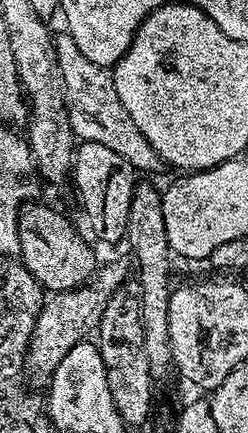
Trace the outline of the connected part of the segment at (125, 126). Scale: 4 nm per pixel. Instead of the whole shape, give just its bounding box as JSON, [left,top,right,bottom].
[54,31,166,175]

